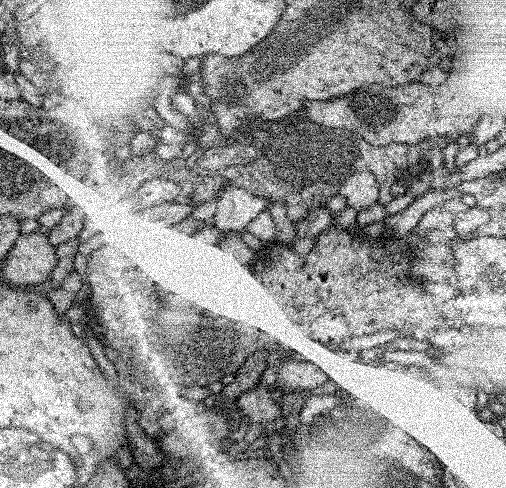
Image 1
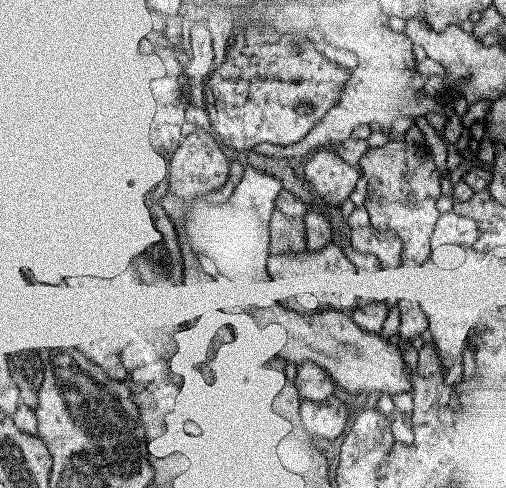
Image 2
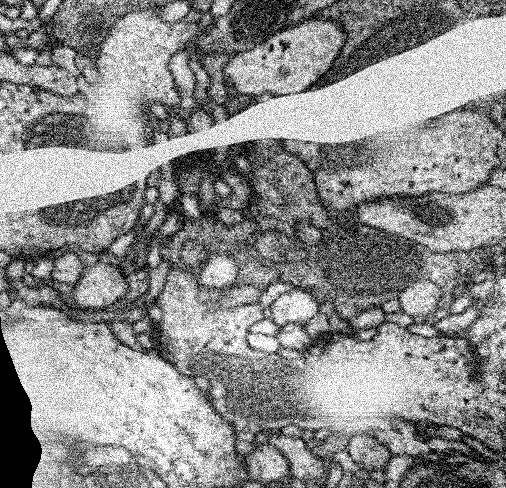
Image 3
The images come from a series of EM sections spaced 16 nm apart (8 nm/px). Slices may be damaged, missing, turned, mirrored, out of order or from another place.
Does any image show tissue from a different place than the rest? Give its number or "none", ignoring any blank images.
2

